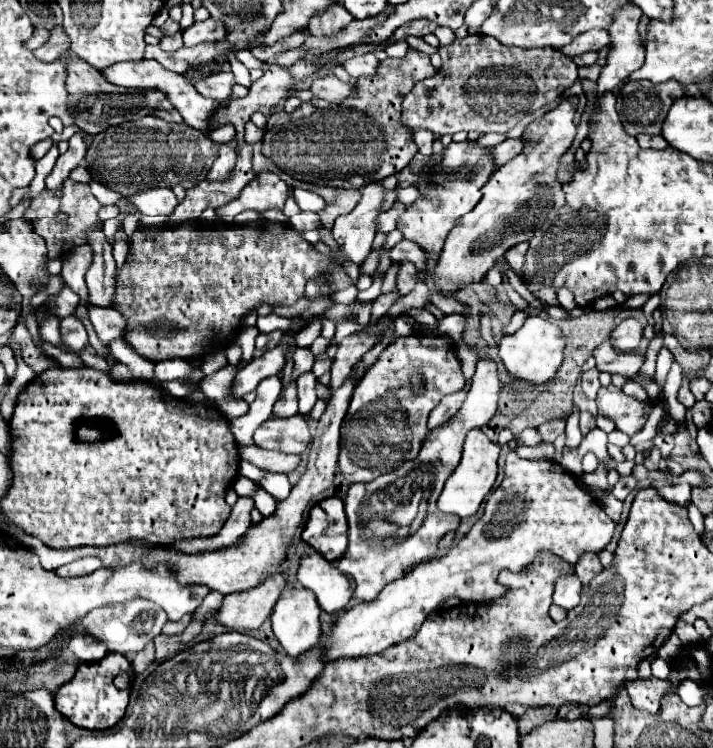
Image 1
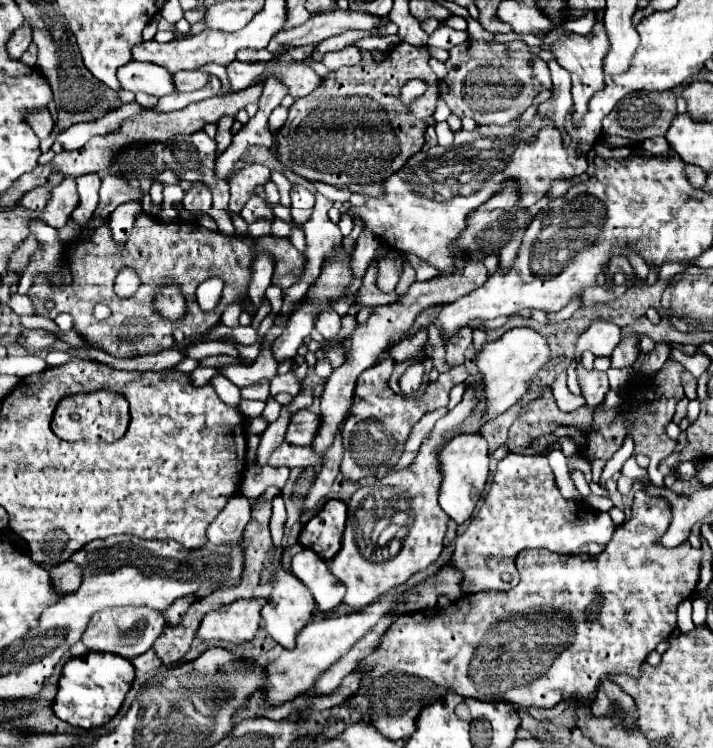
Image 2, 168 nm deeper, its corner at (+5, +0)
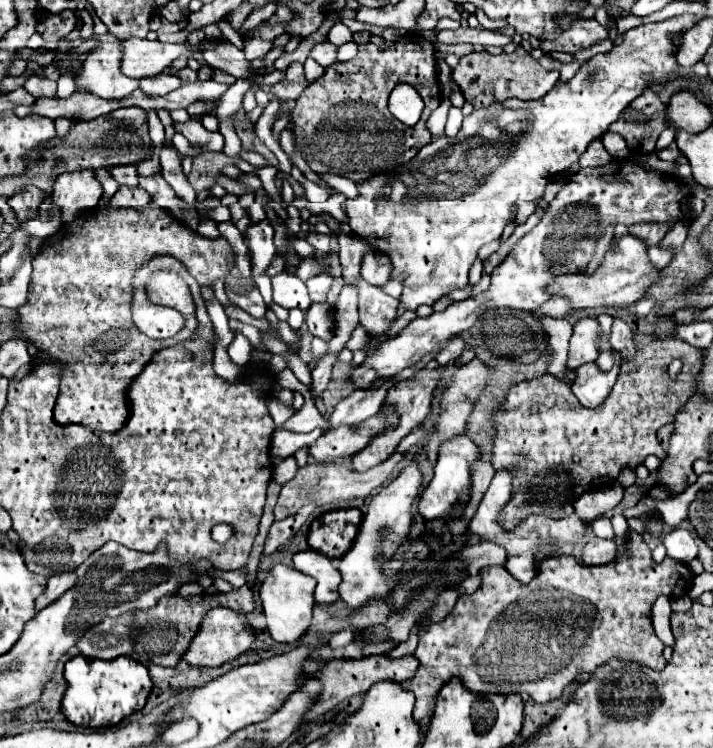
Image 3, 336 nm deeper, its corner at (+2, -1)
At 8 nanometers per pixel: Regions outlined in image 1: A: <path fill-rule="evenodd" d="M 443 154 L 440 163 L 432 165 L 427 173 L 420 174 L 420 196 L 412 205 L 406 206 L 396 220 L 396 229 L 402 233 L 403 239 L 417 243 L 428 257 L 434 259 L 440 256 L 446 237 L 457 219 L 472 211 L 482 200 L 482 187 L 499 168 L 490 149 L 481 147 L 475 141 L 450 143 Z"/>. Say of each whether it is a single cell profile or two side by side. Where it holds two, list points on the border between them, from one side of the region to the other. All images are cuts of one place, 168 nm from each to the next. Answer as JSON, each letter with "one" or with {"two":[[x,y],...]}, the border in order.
{"A":"one"}

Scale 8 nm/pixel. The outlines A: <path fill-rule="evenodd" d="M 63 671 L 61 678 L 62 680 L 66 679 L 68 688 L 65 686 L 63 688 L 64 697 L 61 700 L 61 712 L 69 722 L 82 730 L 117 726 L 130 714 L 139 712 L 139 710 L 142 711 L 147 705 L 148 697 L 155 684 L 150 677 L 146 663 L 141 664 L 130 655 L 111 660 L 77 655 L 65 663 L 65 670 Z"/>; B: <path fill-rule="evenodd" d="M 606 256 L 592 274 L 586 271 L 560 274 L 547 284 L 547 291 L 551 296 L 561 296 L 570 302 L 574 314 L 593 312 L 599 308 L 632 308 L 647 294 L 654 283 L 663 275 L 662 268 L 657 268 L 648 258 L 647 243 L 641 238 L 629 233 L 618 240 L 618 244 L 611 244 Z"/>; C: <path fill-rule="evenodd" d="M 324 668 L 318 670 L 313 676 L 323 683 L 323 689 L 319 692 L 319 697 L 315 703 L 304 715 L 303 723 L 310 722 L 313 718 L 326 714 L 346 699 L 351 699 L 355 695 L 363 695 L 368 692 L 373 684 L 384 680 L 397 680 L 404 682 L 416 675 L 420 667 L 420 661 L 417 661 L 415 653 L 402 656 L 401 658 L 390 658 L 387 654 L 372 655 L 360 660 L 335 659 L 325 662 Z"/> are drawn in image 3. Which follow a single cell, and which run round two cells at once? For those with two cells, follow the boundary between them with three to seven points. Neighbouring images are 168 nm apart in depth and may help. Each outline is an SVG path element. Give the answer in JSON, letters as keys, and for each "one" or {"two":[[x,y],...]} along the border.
{"A":"one","B":"one","C":"one"}

